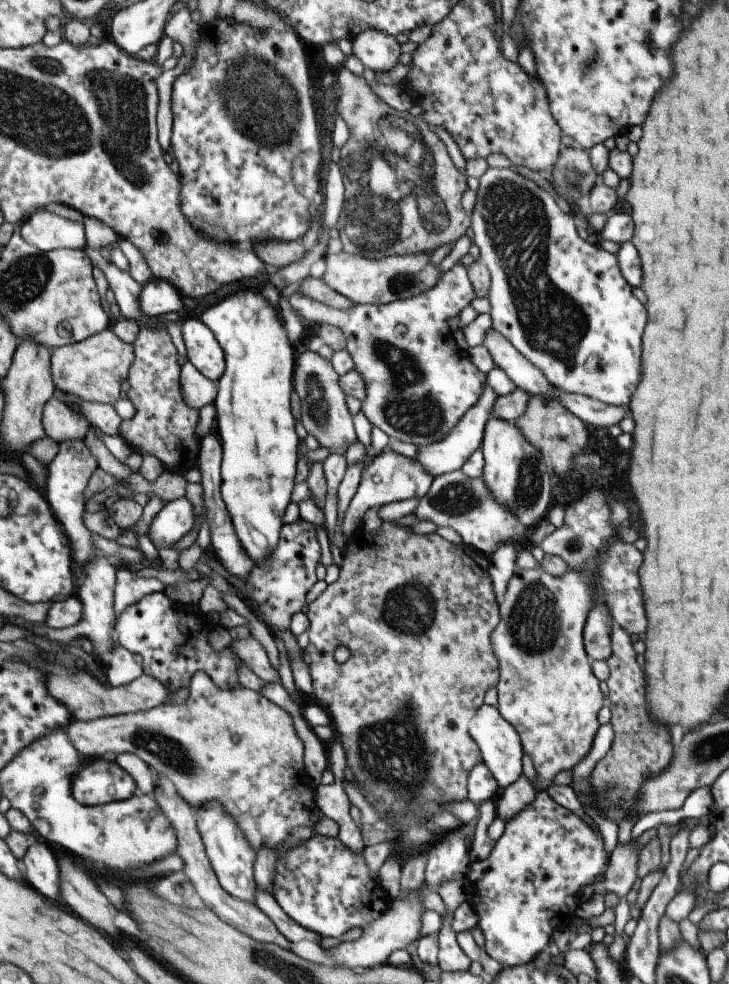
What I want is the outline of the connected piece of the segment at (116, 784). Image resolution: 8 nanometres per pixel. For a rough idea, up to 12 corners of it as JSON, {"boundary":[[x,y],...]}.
{"boundary":[[87,761],[71,794],[83,806],[125,800],[136,784],[115,761]]}

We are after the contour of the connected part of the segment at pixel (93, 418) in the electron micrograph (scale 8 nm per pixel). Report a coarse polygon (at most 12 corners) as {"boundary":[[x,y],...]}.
{"boundary":[[77,398],[80,413],[104,435],[117,437],[113,406]]}

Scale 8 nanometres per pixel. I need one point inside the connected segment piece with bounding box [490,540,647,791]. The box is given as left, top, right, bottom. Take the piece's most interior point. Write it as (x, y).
(546, 690)

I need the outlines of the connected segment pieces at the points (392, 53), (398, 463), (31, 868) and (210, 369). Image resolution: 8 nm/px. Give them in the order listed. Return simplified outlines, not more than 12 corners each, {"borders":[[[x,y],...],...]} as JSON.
{"borders":[[[360,30],[352,54],[373,73],[386,73],[400,55],[391,35]],[[388,447],[360,470],[341,518],[347,541],[363,513],[429,492],[433,477]],[[30,842],[23,882],[44,898],[59,894],[56,850]],[[197,319],[177,326],[177,343],[205,378],[216,381],[224,356]]]}

